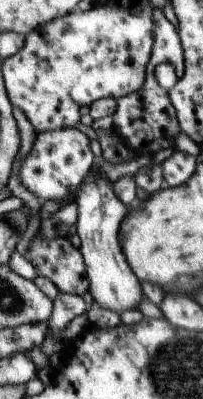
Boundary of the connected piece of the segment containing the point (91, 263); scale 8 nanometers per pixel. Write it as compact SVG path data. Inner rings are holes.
M87 176L84 180L75 199L79 210L76 234L81 238L80 251L88 276L88 291L93 297L93 302L119 315L125 310L139 310L139 304L145 294L125 260L119 240L119 228L129 207L115 196L113 183L107 178Z

